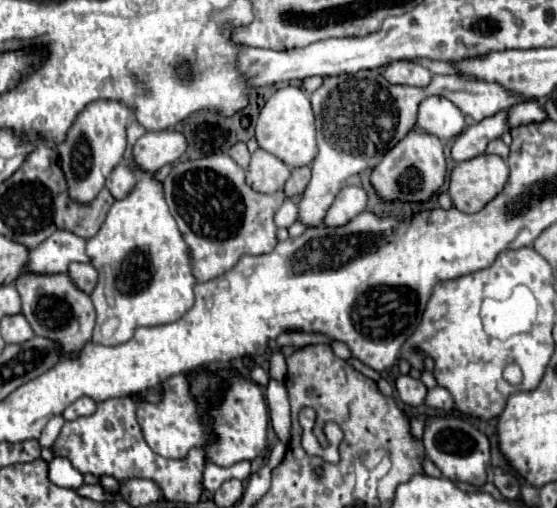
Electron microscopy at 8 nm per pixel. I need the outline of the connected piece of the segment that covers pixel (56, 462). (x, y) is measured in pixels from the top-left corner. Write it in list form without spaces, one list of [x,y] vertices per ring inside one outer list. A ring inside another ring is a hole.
[[[54,456],[48,462],[48,478],[62,488],[80,488],[82,486],[82,474],[72,466],[72,462],[64,456]]]

